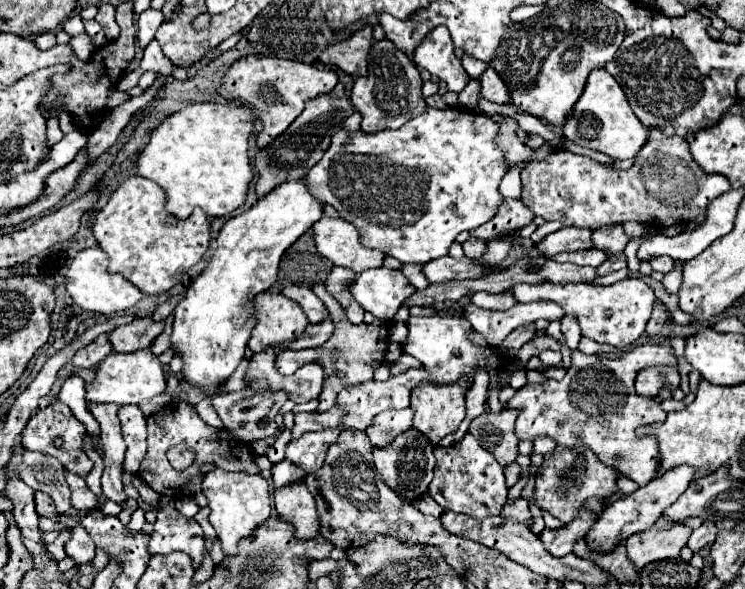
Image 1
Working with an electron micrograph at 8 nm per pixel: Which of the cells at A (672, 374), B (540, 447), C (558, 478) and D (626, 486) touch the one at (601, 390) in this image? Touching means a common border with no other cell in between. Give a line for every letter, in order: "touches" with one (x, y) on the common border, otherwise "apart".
A: touches (638, 372)
B: touches (549, 438)
C: touches (594, 455)
D: touches (630, 479)

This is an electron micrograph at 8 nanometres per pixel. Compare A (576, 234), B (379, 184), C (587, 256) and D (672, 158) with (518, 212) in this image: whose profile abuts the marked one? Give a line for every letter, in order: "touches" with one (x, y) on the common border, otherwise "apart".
A: apart
B: touches (489, 219)
C: apart
D: touches (527, 206)

